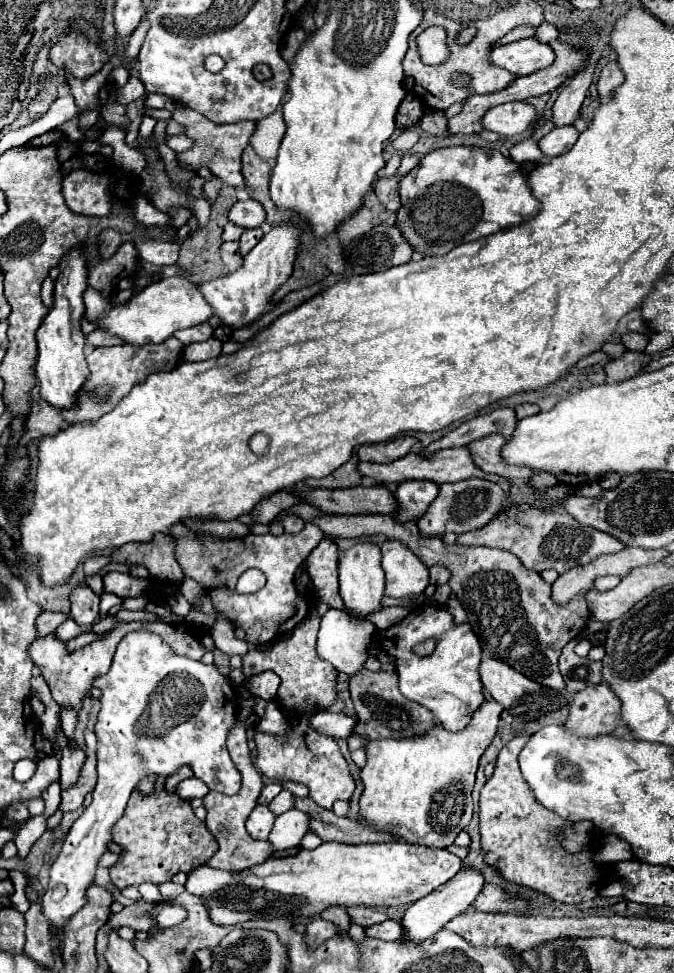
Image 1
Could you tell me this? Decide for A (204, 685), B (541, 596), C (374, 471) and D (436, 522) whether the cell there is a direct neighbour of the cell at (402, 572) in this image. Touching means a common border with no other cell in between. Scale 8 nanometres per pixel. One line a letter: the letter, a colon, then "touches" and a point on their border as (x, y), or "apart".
A: apart
B: touches (410, 549)
C: apart
D: apart

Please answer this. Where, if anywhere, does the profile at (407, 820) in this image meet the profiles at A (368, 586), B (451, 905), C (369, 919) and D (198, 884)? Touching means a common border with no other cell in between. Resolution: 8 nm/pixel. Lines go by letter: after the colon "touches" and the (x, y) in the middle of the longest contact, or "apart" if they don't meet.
A: apart
B: apart
C: apart
D: touches (421, 844)

